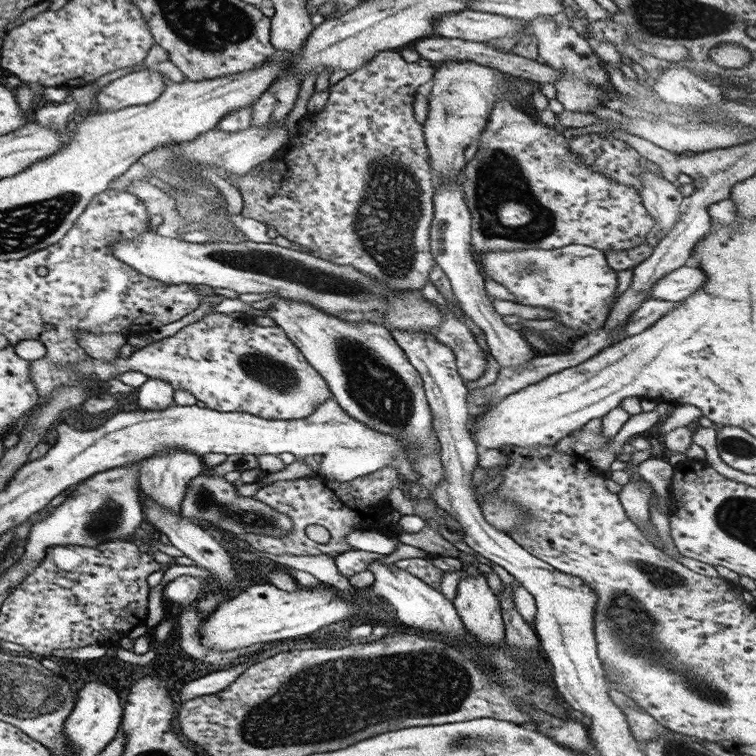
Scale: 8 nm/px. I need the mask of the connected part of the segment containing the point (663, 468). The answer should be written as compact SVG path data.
M649 457L635 465L634 470L642 480L650 484L653 496L659 496L669 503L669 488L673 469L668 462Z

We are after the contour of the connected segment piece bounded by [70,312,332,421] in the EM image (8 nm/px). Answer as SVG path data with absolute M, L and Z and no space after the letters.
M210 313L188 323L169 337L149 343L132 352L127 358L116 358L113 362L103 362L97 358L76 362L70 366L73 372L87 376L91 380L107 381L127 372L141 372L147 379L155 379L169 384L173 390L187 390L197 403L219 412L244 412L272 421L304 419L313 412L313 406L332 398L329 388L316 370L309 366L299 349L286 337L278 326L258 326L252 320L240 317L230 318L225 314Z

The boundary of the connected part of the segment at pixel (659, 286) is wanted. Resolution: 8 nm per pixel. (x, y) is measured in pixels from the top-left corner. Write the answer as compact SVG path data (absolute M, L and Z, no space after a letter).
M681 266L657 279L651 285L648 298L667 300L667 302L683 301L688 295L703 287L703 280L703 272L699 268Z

